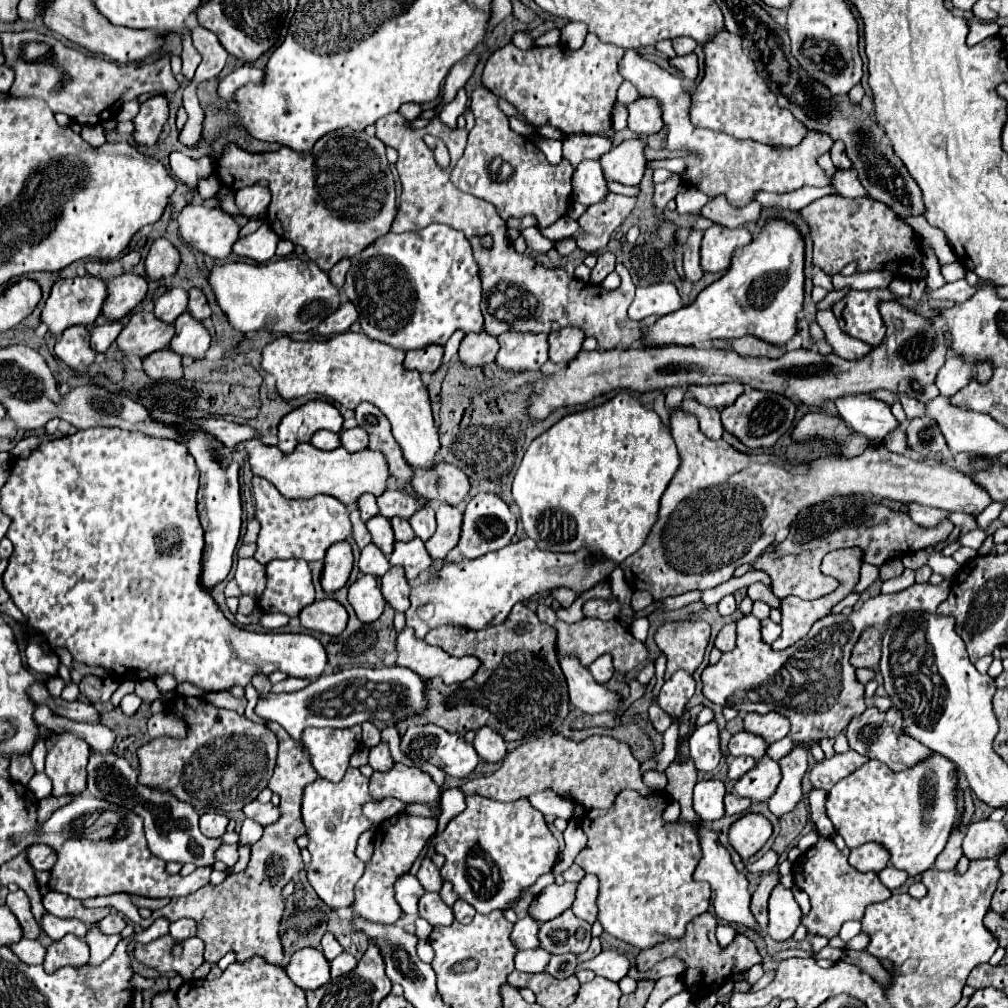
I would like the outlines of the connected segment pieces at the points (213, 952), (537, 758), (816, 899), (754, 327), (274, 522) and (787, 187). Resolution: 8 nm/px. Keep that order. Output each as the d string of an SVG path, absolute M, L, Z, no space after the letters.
M267 722L267 728L277 736L279 740L279 758L275 772L269 780L269 788L273 794L279 794L281 804L281 816L277 822L265 826L265 832L259 842L251 846L251 860L245 870L231 874L225 878L225 882L213 886L207 884L195 894L173 898L165 908L155 910L151 918L141 918L137 912L137 906L131 902L125 894L115 894L111 898L91 898L85 900L85 906L111 906L117 912L125 914L133 924L139 924L141 928L149 928L157 918L167 918L169 922L175 922L179 918L193 918L197 922L197 938L205 942L205 962L215 964L219 962L227 952L237 954L237 962L247 962L253 956L261 956L265 962L285 968L285 954L283 944L279 936L279 924L285 910L285 898L283 898L283 886L291 882L301 870L305 870L305 864L299 854L297 838L305 834L305 824L301 820L301 790L313 782L319 774L315 772L309 754L305 752L303 742L295 742L281 726L275 722Z
M553 734L537 742L521 744L505 756L501 768L495 774L467 780L467 784L461 786L467 796L479 794L501 802L529 798L533 792L545 788L553 788L563 798L581 802L587 810L609 806L617 790L631 788L639 794L649 794L649 788L641 780L639 762L633 758L631 748L609 736L591 736L583 742L573 742L559 734Z
M819 838L819 842L801 854L801 858L793 866L795 886L807 892L811 900L809 914L803 916L803 926L809 934L833 938L839 934L843 922L847 920L861 920L865 908L875 902L883 902L891 896L891 890L881 884L875 872L859 872L849 866L849 848L839 850L831 838Z
M773 218L761 228L761 232L747 244L733 252L733 260L727 272L703 288L693 304L659 318L653 326L643 330L641 346L699 346L707 340L723 338L733 340L741 336L757 336L771 344L787 344L797 332L797 312L803 306L803 284L805 284L805 242L803 234L793 222Z
M253 476L253 496L255 496L255 518L261 522L261 532L257 540L255 560L259 564L269 564L271 560L303 558L307 562L317 562L325 558L331 544L347 540L351 534L349 510L343 502L333 496L315 496L309 500L289 500L271 482L261 476Z
M625 50L625 56L619 62L619 70L623 78L631 80L641 96L651 96L661 102L663 108L663 122L667 124L667 150L681 150L689 148L691 156L687 156L689 170L681 176L687 184L695 186L697 190L705 192L709 198L723 194L733 206L741 208L753 200L753 194L759 190L785 194L799 190L803 186L829 186L831 178L825 170L817 164L817 156L829 152L833 140L829 134L811 132L807 134L801 146L789 150L777 150L767 144L759 144L753 140L737 140L725 132L713 132L705 128L695 128L689 122L689 106L691 98L681 86L681 78L671 76L663 68L647 62L637 50Z

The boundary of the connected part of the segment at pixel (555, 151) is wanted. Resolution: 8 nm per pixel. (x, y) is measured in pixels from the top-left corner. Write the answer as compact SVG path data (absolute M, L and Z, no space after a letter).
M531 136L531 142L535 142L535 146L537 148L541 148L545 154L547 154L547 158L549 158L549 162L553 162L553 164L559 164L561 160L563 160L563 152L561 152L561 140L545 140L545 138L541 138L541 136Z

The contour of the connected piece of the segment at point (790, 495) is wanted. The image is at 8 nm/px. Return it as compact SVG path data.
M681 406L671 410L669 428L675 438L675 444L681 454L681 466L667 486L659 518L653 524L645 544L621 562L625 574L639 574L639 588L647 588L655 600L667 596L679 596L691 590L709 590L715 588L729 578L733 578L735 568L741 564L753 564L757 556L765 552L767 546L773 544L775 532L779 528L787 528L801 508L807 508L815 502L821 502L825 496L835 492L839 494L865 494L871 492L877 500L895 500L895 502L917 502L921 506L941 508L947 512L965 512L979 514L991 504L991 496L977 486L967 474L959 472L945 464L927 464L915 462L907 456L889 452L885 446L869 446L857 458L817 458L813 462L789 462L775 454L743 454L735 450L725 440L711 442L699 430L699 422L693 414L685 412Z

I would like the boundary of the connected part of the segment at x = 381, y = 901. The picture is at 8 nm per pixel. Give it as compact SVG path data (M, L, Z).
M397 814L375 830L375 852L371 860L365 864L365 874L355 886L355 914L361 914L365 920L381 922L381 924L395 924L401 916L401 906L395 900L395 882L399 876L411 870L413 862L421 856L427 840L435 836L437 832L437 820L435 818L423 818L423 816L409 816L409 814Z

